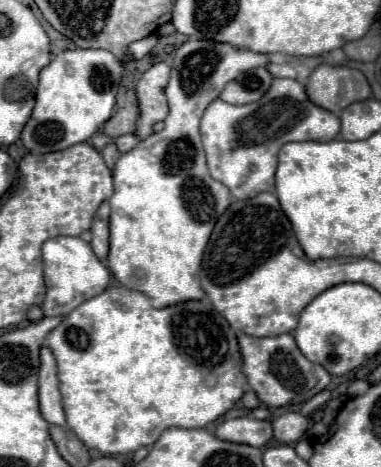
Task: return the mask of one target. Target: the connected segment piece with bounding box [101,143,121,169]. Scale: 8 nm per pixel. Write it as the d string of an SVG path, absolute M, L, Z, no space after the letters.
M109 143L109 145L101 151L101 155L103 155L105 165L107 165L109 169L113 169L113 167L115 167L115 161L121 157L121 155L119 155L119 151L115 149L115 145L113 145L113 143Z

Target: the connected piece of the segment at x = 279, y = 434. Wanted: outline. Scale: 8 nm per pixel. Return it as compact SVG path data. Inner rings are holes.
M295 411L281 413L279 417L273 419L273 439L283 445L297 443L299 439L303 439L307 427L309 427L309 421L303 415Z

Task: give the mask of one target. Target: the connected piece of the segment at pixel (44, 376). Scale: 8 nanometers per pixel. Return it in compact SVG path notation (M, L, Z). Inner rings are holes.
M41 349L41 369L39 369L39 409L47 423L65 427L65 413L61 405L61 393L57 389L57 369L53 353Z

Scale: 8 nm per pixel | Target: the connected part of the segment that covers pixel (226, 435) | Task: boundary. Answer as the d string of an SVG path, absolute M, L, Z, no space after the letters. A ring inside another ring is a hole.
M253 417L229 419L217 425L215 437L229 443L243 443L251 447L263 447L271 439L271 423Z

